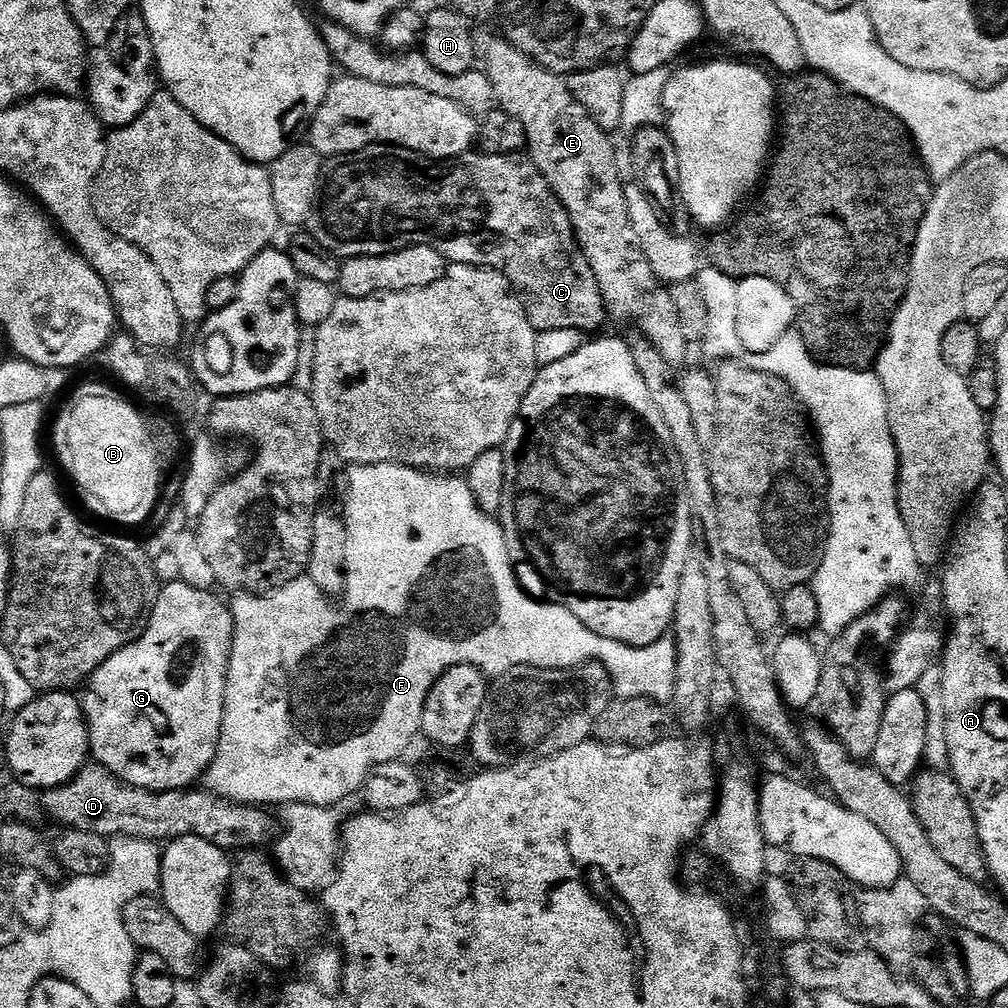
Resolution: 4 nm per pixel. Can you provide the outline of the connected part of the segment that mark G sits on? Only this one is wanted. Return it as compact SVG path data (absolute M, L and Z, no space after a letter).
M177 578L165 583L160 590L154 610L150 614L148 629L133 642L118 650L92 675L86 685L88 693L82 696L84 718L88 722L88 747L95 763L106 766L123 784L135 788L145 788L151 792L178 792L193 787L196 779L203 777L208 767L214 762L214 754L218 750L218 742L222 734L222 718L224 717L224 699L226 698L226 682L228 681L228 663L232 653L232 639L234 638L234 618L232 609L216 597L212 590L198 590L194 586L184 583Z

